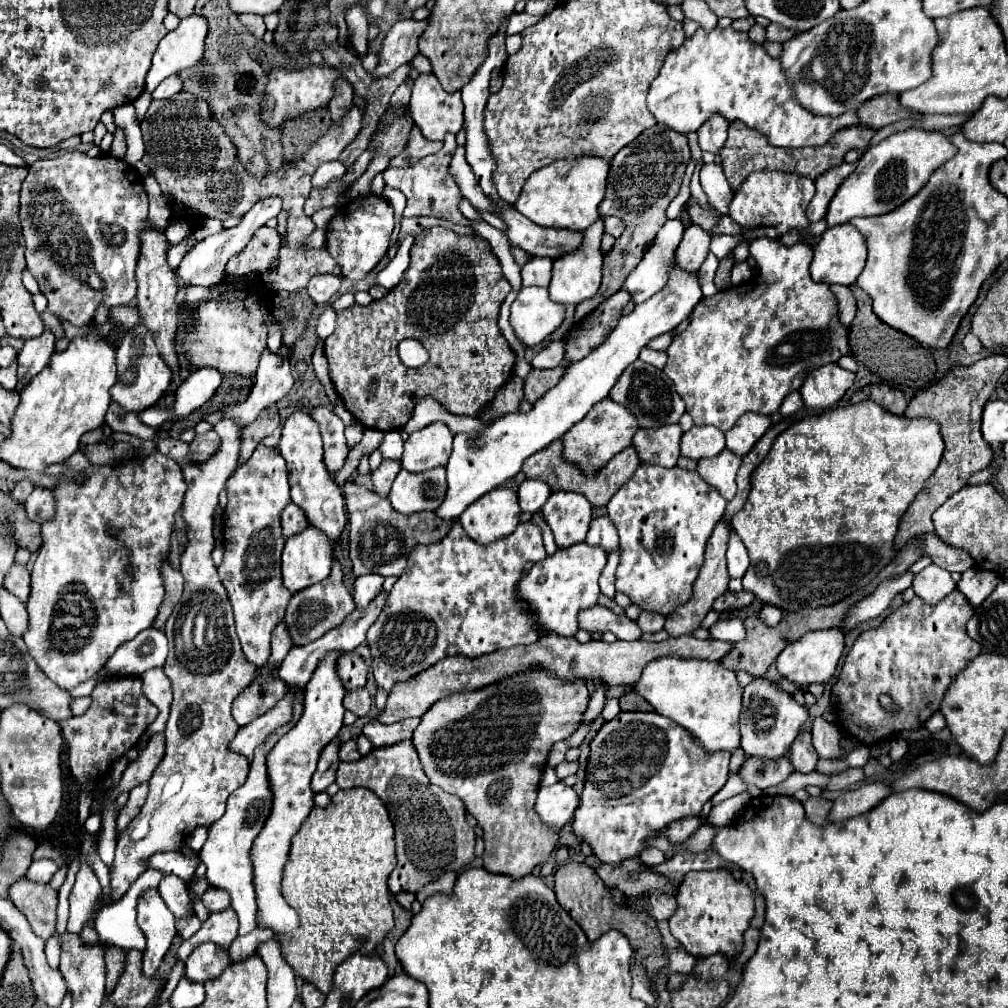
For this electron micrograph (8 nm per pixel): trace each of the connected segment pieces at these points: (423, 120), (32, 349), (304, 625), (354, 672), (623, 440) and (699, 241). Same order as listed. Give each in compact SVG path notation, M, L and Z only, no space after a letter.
M420 74L416 78L410 112L414 124L428 140L442 140L446 132L456 134L464 122L460 92L446 92L434 74Z
M48 330L42 336L32 338L24 344L24 348L18 352L18 386L16 386L18 392L22 392L40 370L44 370L52 352L54 352L54 334Z
M334 564L330 576L324 582L318 582L316 586L308 586L300 592L296 592L290 598L290 604L286 608L286 624L290 628L292 640L296 646L304 646L316 638L322 638L328 630L340 626L340 622L344 622L344 618L354 610L354 600L352 594L346 590L344 582L342 582L342 572L340 572L340 564Z
M356 650L348 652L348 654L342 652L338 662L336 662L336 672L338 672L338 678L342 680L346 690L356 690L356 688L362 688L366 684L368 666Z
M608 396L600 400L586 414L586 418L582 418L576 426L572 426L572 430L564 434L564 456L570 462L576 462L578 468L582 468L588 476L592 476L598 470L598 466L604 466L604 462L608 462L614 454L632 444L632 438L638 428L640 426L636 416L618 402L612 402L612 398Z
M692 224L686 228L682 236L682 242L676 250L676 260L680 262L680 266L684 266L684 270L698 270L708 254L708 248L710 248L710 232Z

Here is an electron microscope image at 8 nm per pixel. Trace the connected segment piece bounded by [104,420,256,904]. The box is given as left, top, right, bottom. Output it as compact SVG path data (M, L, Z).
M222 420L214 426L214 430L220 434L220 446L216 450L216 454L212 458L208 458L206 462L198 464L182 464L182 472L188 484L188 490L184 494L184 502L182 502L182 518L186 522L186 536L188 536L188 544L180 556L180 572L184 576L184 596L182 600L176 604L174 612L170 614L168 622L166 622L166 638L170 642L170 654L166 658L164 664L164 672L172 682L172 692L174 692L174 700L170 706L170 716L166 722L166 752L162 762L156 766L152 778L150 778L150 792L146 798L146 804L142 806L140 814L128 824L128 828L120 834L118 844L116 844L116 858L114 858L114 866L110 870L112 876L112 898L104 898L104 904L120 898L128 886L144 872L144 868L140 866L140 862L144 858L148 858L154 852L170 852L176 850L182 842L186 842L186 838L190 836L190 832L196 826L212 826L212 822L216 822L218 818L222 818L224 810L226 810L226 798L240 788L246 782L246 776L250 772L250 760L244 758L238 752L230 750L230 742L234 740L236 732L240 730L240 726L234 722L230 708L234 698L252 684L256 668L246 662L242 650L240 650L240 642L234 630L234 616L232 616L232 606L228 602L226 590L218 578L216 566L212 564L212 550L214 550L214 538L212 538L212 526L214 526L214 510L218 506L218 496L224 490L226 480L230 478L232 470L236 470L238 466L238 458L240 458L240 444L242 444L242 430L230 422L230 420Z

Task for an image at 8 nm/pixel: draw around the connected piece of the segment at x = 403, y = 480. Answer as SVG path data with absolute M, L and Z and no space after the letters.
M444 466L418 474L412 474L402 468L392 484L388 498L400 514L436 510L436 506L440 506L446 498L446 488L448 486Z

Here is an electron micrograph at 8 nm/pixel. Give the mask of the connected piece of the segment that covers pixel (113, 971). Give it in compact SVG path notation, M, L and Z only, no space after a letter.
M106 948L106 970L106 994L110 994L124 970L124 950Z

